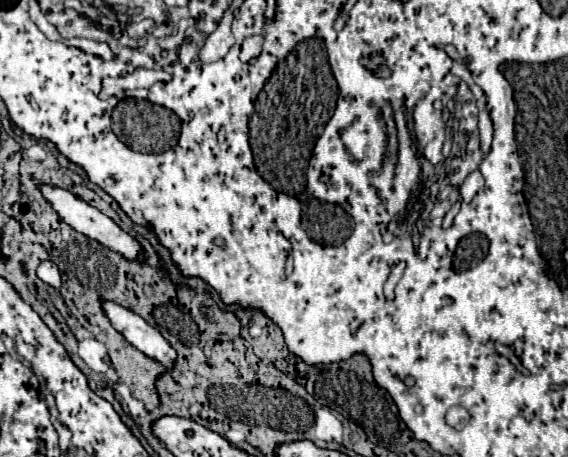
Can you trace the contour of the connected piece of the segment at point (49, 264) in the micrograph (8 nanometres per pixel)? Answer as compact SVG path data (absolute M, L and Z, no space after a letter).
M47 260L42 262L36 270L38 278L44 282L44 284L50 284L54 288L60 288L62 284L62 278L60 278L60 272L58 272L58 266L54 262Z

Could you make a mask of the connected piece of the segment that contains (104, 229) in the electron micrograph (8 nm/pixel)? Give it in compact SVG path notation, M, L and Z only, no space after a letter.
M38 184L38 190L40 190L42 196L50 202L50 206L58 212L58 216L60 216L70 228L74 228L76 232L80 232L80 234L84 234L84 236L88 236L88 238L100 242L102 246L106 246L106 248L110 248L110 250L120 252L120 254L122 254L124 258L128 258L128 260L134 260L134 258L138 256L138 252L142 250L140 244L138 244L130 234L122 232L106 214L102 214L98 208L90 206L88 202L80 200L80 198L74 196L72 192L64 190L64 188L58 188L58 186L50 186L50 184Z

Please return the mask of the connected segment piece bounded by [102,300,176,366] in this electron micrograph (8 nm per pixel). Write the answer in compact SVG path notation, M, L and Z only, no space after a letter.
M102 300L102 310L108 316L112 328L118 330L128 340L128 344L158 360L162 366L170 366L176 362L174 348L144 318L110 300Z

